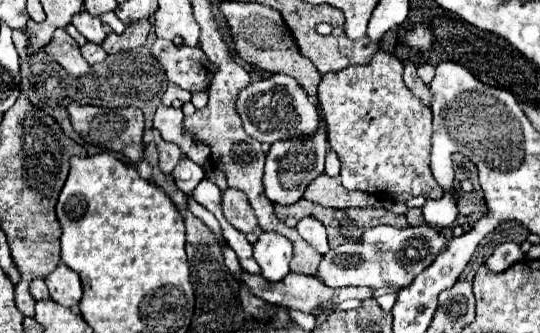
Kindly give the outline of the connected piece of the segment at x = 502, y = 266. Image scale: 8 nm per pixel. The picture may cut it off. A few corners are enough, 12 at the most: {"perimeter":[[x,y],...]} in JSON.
{"perimeter":[[506,242],[494,250],[486,268],[504,272],[520,258],[520,246]]}

